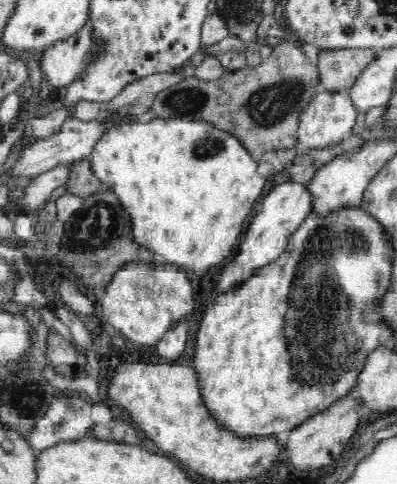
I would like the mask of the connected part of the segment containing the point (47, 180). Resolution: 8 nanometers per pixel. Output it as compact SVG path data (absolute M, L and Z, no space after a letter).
M62 163L36 177L27 188L27 197L23 198L21 203L17 205L17 212L26 213L30 211L34 213L47 204L55 189L68 184L75 163Z

